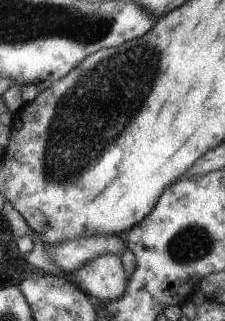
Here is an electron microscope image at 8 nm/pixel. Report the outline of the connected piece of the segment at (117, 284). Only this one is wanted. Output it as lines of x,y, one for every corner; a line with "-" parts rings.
101,255
67,276
103,305
123,298
130,281
119,255

